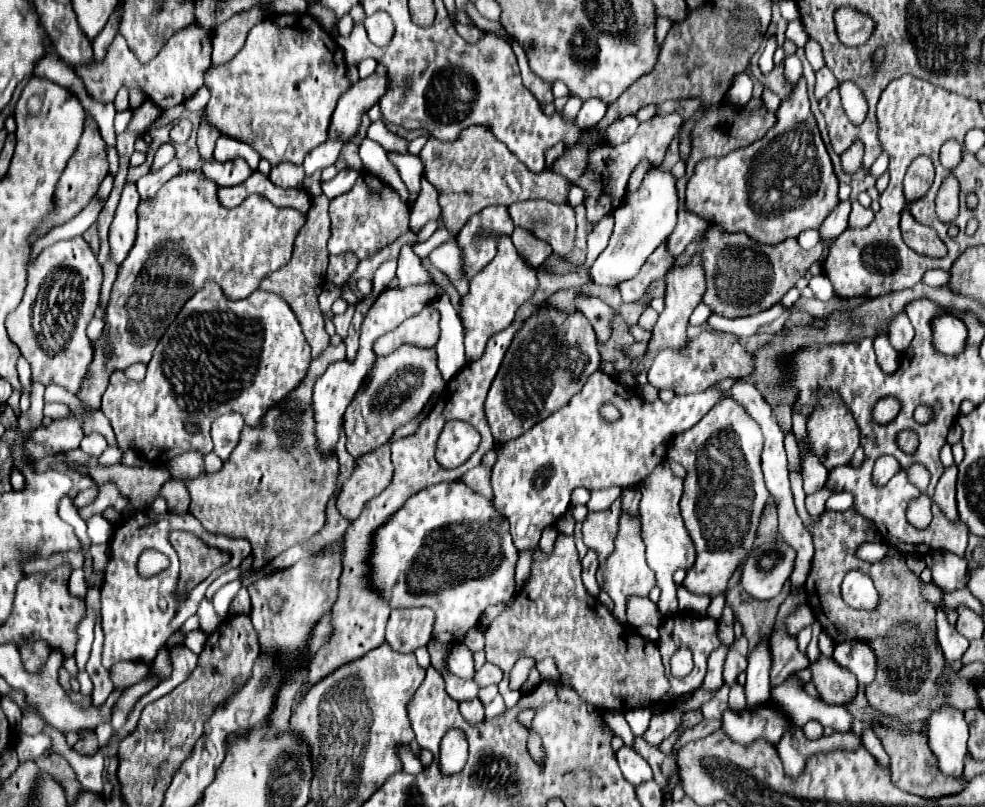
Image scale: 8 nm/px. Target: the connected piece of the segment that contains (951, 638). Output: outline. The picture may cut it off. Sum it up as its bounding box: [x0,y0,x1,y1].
[936,610,968,660]

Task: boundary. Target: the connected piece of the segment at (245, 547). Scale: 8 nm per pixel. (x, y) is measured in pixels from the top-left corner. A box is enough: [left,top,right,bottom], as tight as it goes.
[224,538,250,570]

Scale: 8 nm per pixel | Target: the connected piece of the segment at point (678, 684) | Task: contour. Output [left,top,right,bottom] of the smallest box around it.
[658,614,722,706]

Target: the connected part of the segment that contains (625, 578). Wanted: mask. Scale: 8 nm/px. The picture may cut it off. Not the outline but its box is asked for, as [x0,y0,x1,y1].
[598,510,656,624]

